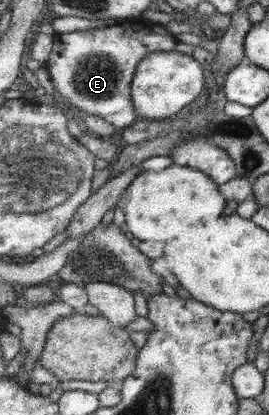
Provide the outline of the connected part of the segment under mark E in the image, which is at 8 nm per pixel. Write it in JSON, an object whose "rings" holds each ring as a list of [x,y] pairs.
{"rings":[[[142,21],[141,27],[135,25],[114,25],[102,29],[89,29],[75,33],[54,35],[54,48],[45,65],[57,92],[67,98],[69,104],[88,115],[96,115],[112,123],[117,129],[135,124],[140,115],[132,99],[132,85],[138,65],[145,56],[153,52],[170,52],[177,47],[178,39],[171,35],[163,25]]]}

